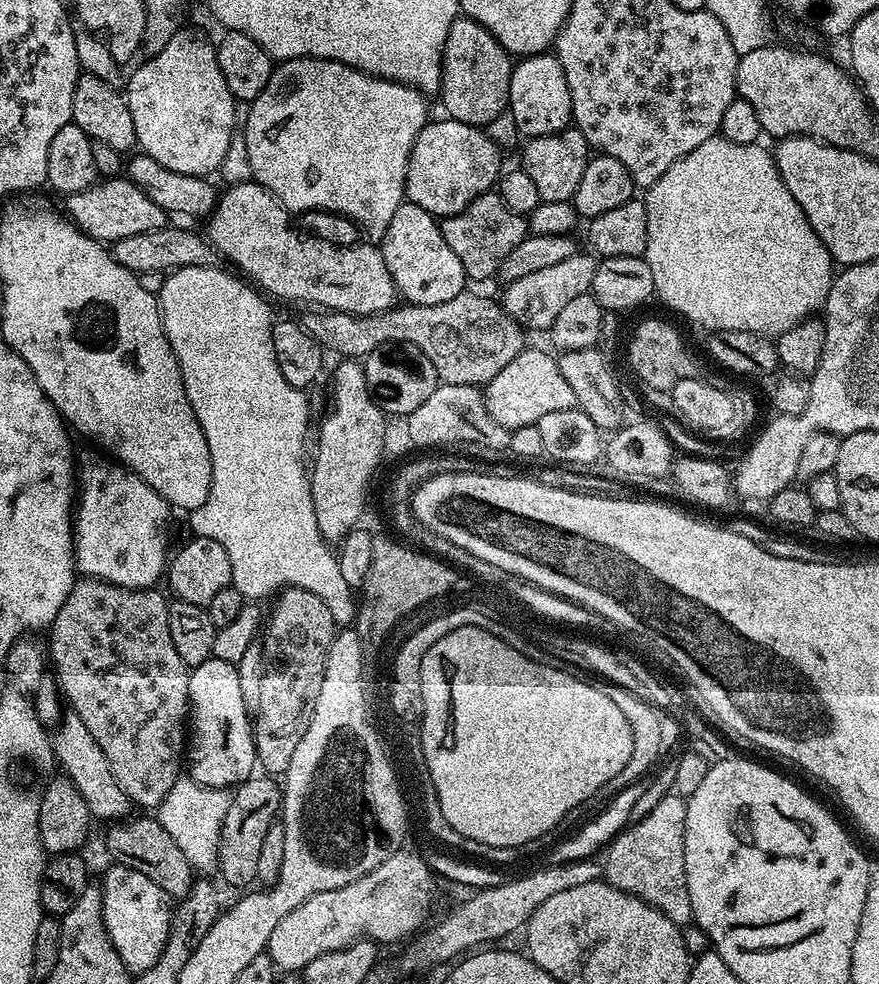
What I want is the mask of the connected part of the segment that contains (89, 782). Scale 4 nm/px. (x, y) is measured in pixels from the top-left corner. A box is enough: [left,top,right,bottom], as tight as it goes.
[50,710,133,822]

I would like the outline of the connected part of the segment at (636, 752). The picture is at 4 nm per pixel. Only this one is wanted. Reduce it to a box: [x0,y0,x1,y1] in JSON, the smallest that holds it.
[567,683,661,830]

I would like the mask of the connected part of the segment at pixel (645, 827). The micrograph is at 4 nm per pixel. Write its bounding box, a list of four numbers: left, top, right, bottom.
[602,794,693,926]

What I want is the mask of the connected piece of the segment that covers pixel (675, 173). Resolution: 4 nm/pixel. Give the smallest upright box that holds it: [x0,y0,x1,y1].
[642,134,834,334]

